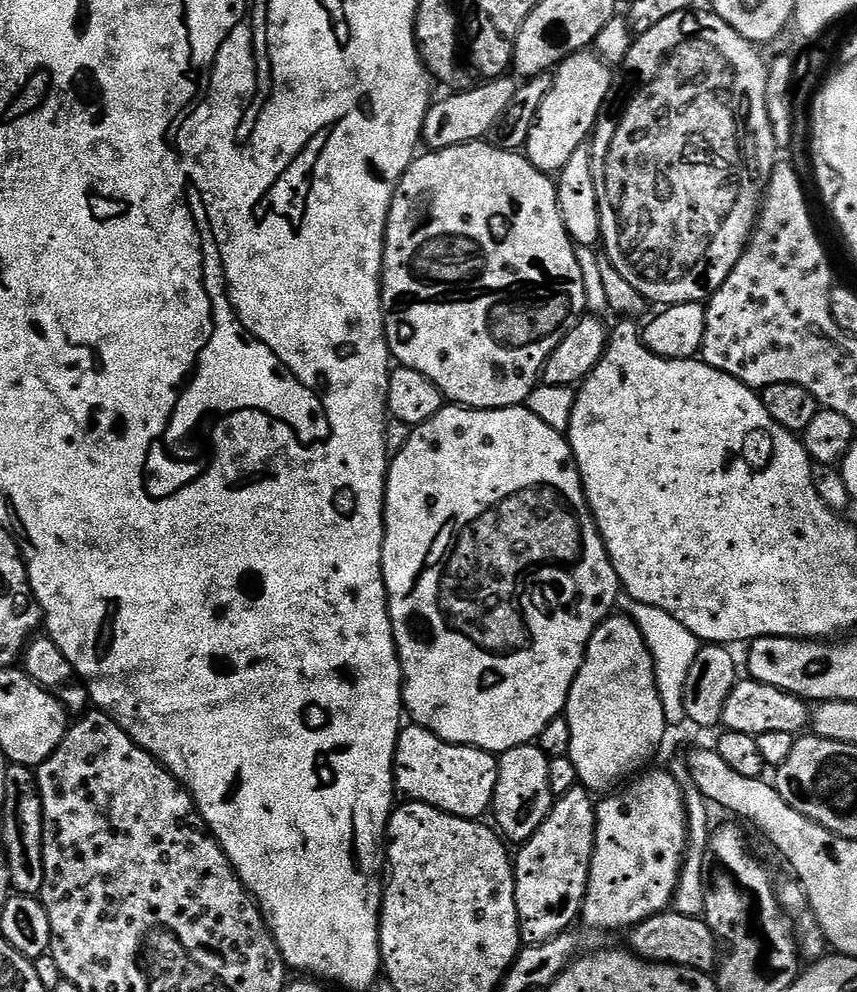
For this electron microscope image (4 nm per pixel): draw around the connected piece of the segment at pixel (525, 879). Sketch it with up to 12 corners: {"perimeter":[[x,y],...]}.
{"perimeter":[[583,786],[555,797],[514,856],[520,938],[581,915],[596,841]]}

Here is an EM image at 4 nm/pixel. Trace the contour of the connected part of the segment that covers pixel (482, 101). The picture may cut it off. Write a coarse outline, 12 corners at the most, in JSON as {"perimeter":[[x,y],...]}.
{"perimeter":[[505,74],[437,99],[423,143],[435,150],[483,141],[510,106]]}

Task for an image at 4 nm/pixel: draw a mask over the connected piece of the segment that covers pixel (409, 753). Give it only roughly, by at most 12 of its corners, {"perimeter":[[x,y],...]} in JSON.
{"perimeter":[[404,726],[394,788],[458,818],[491,809],[499,759]]}

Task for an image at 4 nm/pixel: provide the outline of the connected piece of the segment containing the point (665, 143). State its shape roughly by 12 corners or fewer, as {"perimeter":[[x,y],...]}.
{"perimeter":[[635,37],[590,137],[603,255],[711,298],[778,149],[761,49]]}

